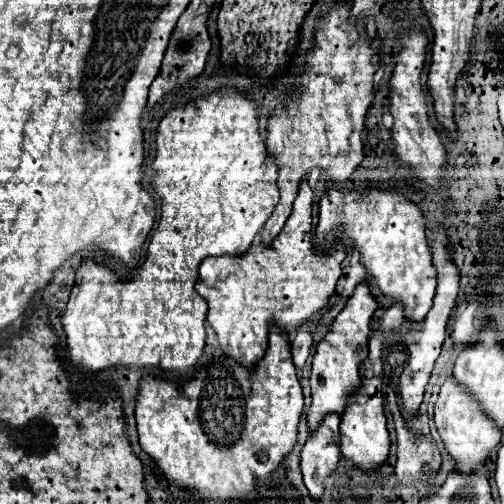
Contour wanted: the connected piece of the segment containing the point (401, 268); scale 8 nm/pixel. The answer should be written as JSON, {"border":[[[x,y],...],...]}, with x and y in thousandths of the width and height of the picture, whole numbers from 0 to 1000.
{"border":[[[657,373],[633,397],[633,444],[629,444],[629,488],[645,476],[673,472],[673,480],[708,492],[716,520],[744,567],[768,583],[780,603],[800,603],[804,631],[812,639],[839,639],[859,607],[863,552],[867,540],[855,520],[855,496],[843,472],[843,437],[835,417],[808,393],[784,381],[732,377],[732,381],[673,381]]]}

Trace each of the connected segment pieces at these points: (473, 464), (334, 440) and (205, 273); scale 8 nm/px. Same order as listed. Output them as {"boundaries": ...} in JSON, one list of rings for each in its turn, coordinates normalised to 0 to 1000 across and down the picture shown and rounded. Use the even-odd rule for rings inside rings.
{"boundaries":[[[[891,746],[883,754],[883,762],[875,766],[871,794],[863,802],[863,845],[867,845],[867,857],[875,861],[883,893],[891,897],[891,905],[903,917],[903,937],[911,937],[919,944],[931,944],[950,925],[958,925],[962,913],[970,909],[974,893],[994,873],[994,853],[986,853],[986,845],[962,825],[962,817],[954,817],[954,810],[946,810],[938,790],[923,778],[923,770],[915,770],[899,754],[899,746]]],[[[649,821],[637,845],[613,861],[597,893],[597,940],[621,992],[633,992],[641,984],[641,956],[657,944],[657,937],[665,937],[677,909],[673,833],[677,825]]],[[[597,357],[581,421],[534,492],[510,484],[482,508],[407,512],[395,528],[387,575],[415,599],[411,639],[427,655],[442,702],[498,734],[534,687],[538,651],[573,663],[637,631],[641,611],[665,583],[681,512],[685,496],[677,484],[657,500],[621,492],[617,377],[609,357]]]]}

